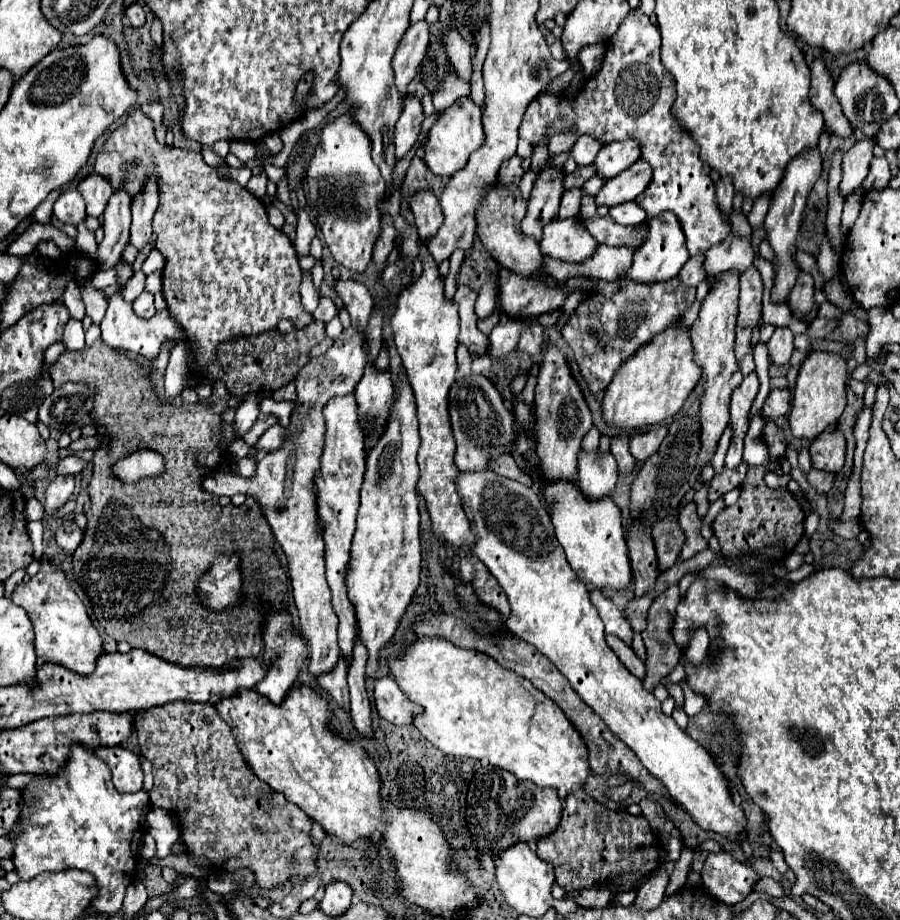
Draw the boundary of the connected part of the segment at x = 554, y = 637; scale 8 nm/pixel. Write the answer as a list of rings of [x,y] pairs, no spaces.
[[[476,471],[476,475],[462,473],[456,485],[462,495],[464,511],[470,521],[474,521],[472,527],[476,533],[476,545],[472,551],[480,561],[484,561],[508,595],[512,611],[506,619],[506,627],[510,633],[532,643],[536,649],[548,655],[548,659],[552,659],[560,673],[570,681],[574,691],[594,709],[596,715],[602,717],[608,729],[636,753],[642,765],[668,787],[672,799],[678,801],[702,829],[716,831],[728,841],[736,841],[736,837],[746,829],[746,817],[742,809],[732,803],[726,779],[718,771],[710,753],[686,731],[682,731],[672,717],[662,713],[660,701],[648,689],[644,689],[642,681],[622,665],[618,655],[604,641],[604,623],[596,607],[590,603],[588,589],[584,583],[580,583],[580,579],[576,579],[576,573],[568,565],[564,549],[556,539],[546,503],[538,491],[520,485],[518,481],[506,479],[494,471]]]

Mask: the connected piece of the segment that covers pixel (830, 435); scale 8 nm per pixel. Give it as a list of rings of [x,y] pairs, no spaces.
[[[828,431],[816,437],[810,445],[812,467],[828,473],[838,473],[844,465],[846,441],[840,431]]]

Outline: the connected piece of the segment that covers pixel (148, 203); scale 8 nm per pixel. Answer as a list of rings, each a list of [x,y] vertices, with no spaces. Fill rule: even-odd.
[[[148,179],[148,187],[144,187],[144,195],[132,201],[132,227],[130,227],[130,245],[136,249],[144,249],[152,237],[152,217],[158,207],[158,191],[156,179]]]

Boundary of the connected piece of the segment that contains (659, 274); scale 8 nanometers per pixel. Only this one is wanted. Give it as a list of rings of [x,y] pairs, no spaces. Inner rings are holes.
[[[664,213],[664,215],[656,217],[656,219],[650,219],[648,225],[650,225],[648,237],[646,237],[644,245],[640,249],[636,249],[632,267],[622,277],[618,277],[614,281],[600,279],[600,281],[594,283],[594,291],[600,293],[604,299],[612,299],[620,291],[622,281],[634,281],[634,283],[648,285],[648,283],[662,283],[662,281],[674,279],[674,277],[678,277],[680,269],[688,261],[690,255],[688,255],[688,249],[686,249],[686,243],[684,243],[684,233],[680,231],[680,221],[676,219],[676,215]]]

